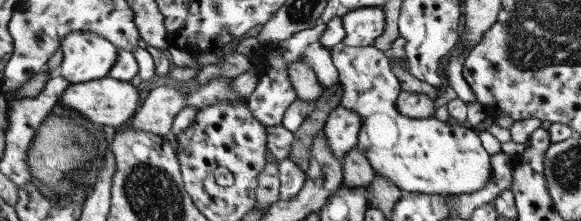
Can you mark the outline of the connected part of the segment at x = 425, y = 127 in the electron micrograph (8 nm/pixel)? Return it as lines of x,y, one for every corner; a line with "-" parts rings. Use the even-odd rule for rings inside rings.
336,44
330,51
343,86
340,105
361,116
356,148
366,156
371,167
406,194
470,194
484,188
493,175
491,155
484,149
479,133
464,123
403,117
396,108
401,82
394,74
385,51
367,47

